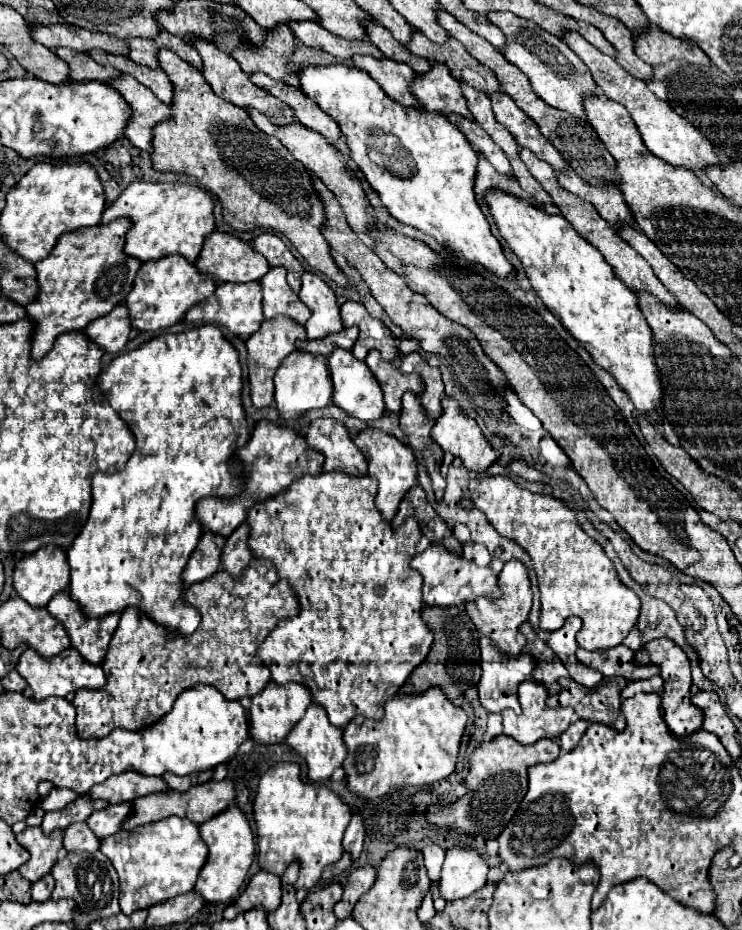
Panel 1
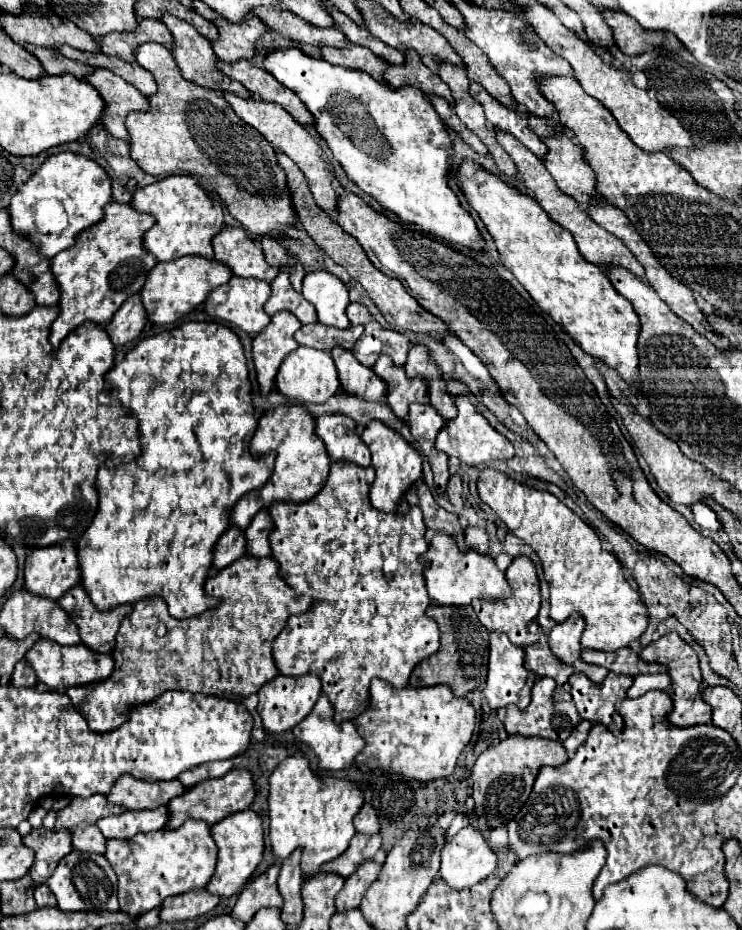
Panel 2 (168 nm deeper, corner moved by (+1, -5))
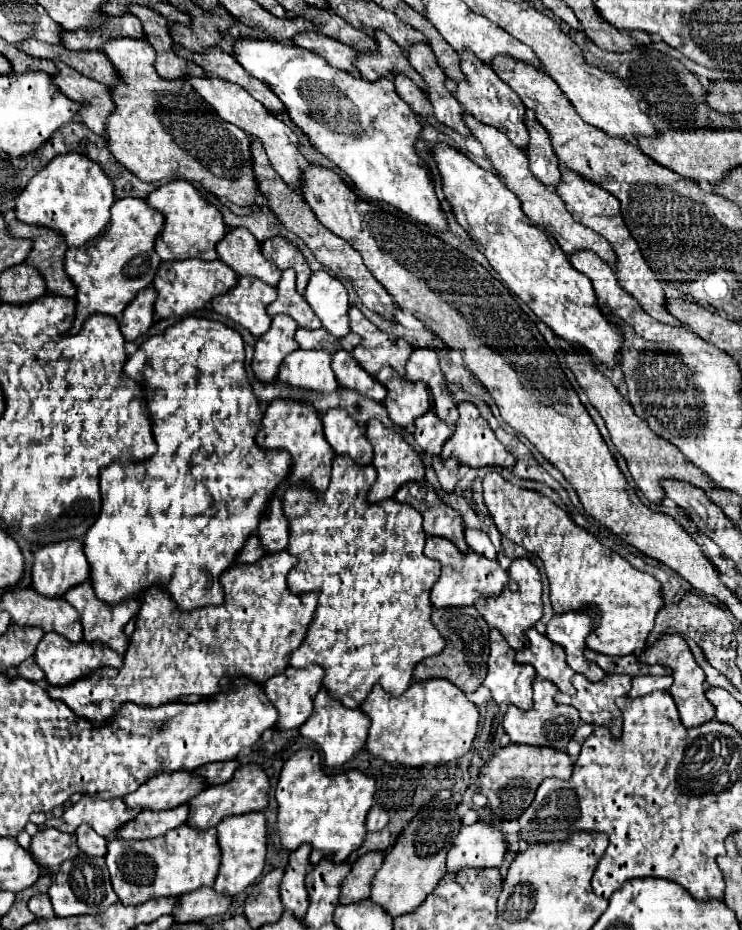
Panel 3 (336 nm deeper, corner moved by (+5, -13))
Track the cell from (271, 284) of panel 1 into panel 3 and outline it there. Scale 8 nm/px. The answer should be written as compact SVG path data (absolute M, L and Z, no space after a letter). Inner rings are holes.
M289 268L283 272L279 284L277 284L277 300L267 306L267 314L273 318L277 314L291 316L301 328L321 328L319 318L313 314L313 310L307 306L303 296L297 296L295 290L295 272Z

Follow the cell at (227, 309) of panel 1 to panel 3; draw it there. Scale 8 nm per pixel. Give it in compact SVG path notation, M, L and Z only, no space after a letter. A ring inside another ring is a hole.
M239 278L237 286L231 288L227 294L213 298L213 310L221 316L231 318L233 322L247 328L253 336L263 336L269 326L271 318L267 316L265 308L277 298L277 290L259 282L257 278Z

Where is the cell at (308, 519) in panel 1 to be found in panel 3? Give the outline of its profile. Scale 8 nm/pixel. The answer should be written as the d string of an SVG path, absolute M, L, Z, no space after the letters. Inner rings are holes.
M337 456L333 460L329 488L321 500L305 486L289 486L283 494L283 512L289 520L287 552L297 558L297 566L287 574L287 586L293 594L319 592L315 616L303 644L289 654L289 666L321 666L325 670L323 688L345 708L359 708L377 682L393 696L403 694L411 682L415 664L439 654L445 646L445 640L431 622L433 606L429 602L429 590L437 582L441 566L423 554L425 534L421 514L413 506L399 504L397 500L369 504L367 490L373 482L375 468L371 464L363 468L351 462L351 458Z

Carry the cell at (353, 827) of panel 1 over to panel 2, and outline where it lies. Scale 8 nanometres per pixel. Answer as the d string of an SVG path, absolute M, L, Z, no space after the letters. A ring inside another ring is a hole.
M365 804L359 810L353 824L355 824L357 832L361 832L361 834L377 834L379 832L379 818L377 818L377 812L373 810L371 804Z

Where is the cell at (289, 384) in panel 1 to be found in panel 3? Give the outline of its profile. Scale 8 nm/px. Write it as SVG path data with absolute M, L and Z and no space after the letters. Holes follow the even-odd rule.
M323 350L291 352L281 362L277 382L299 390L313 390L317 394L329 394L339 386L331 370L331 354Z

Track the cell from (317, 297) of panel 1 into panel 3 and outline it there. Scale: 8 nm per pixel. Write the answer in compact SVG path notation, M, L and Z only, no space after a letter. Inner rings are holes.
M325 270L313 272L303 296L327 332L335 338L349 334L349 296L347 288L337 278Z

